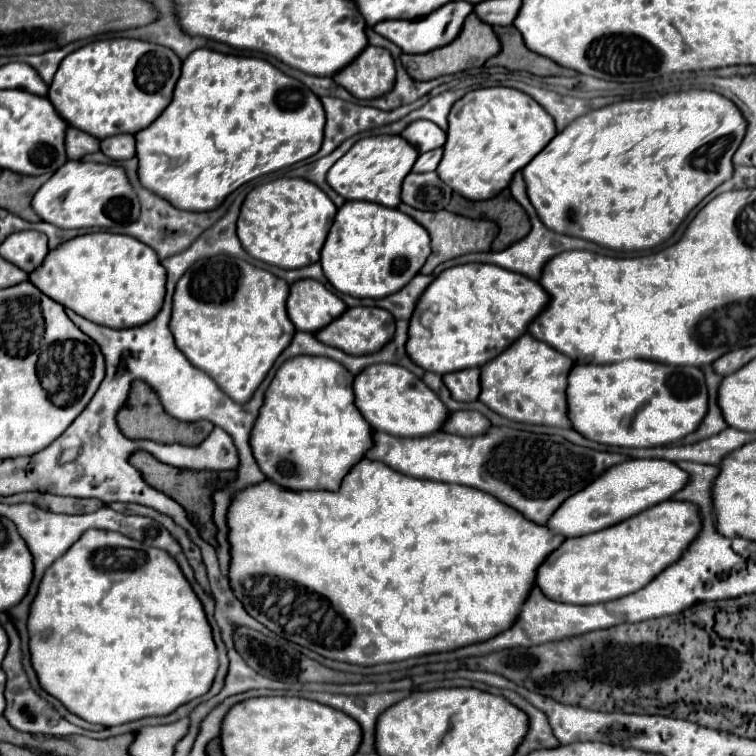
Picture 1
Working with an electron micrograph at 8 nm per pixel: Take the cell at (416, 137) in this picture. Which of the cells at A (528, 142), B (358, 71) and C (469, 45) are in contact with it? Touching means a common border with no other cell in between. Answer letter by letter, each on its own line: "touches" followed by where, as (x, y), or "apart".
A: touches (445, 139)
B: apart
C: apart

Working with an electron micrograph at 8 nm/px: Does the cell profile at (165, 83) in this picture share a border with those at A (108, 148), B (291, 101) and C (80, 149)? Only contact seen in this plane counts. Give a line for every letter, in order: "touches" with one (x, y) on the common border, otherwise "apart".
A: touches (117, 134)
B: touches (170, 101)
C: touches (85, 132)

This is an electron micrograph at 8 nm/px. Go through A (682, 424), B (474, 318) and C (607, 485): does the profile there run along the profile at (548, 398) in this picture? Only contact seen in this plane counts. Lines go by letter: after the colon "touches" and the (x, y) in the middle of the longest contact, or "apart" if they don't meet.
A: touches (566, 399)
B: touches (503, 350)
C: apart

